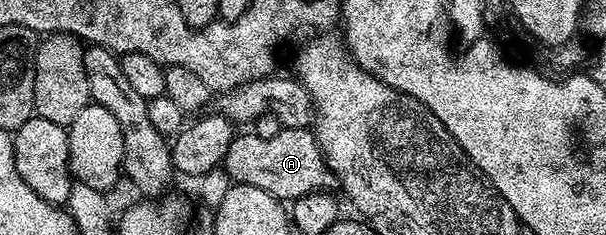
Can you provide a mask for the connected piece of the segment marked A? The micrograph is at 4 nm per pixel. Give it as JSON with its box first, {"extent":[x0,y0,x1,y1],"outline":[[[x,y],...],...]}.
{"extent":[223,128,335,203],"outline":[[[278,128],[271,139],[263,139],[260,132],[234,136],[223,162],[223,170],[230,182],[247,187],[259,187],[276,201],[292,203],[309,193],[329,191],[335,178],[325,161],[316,136],[309,129]]]}

